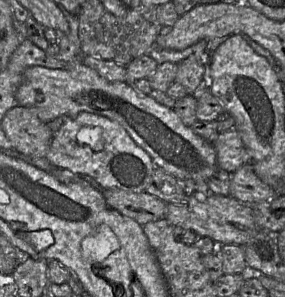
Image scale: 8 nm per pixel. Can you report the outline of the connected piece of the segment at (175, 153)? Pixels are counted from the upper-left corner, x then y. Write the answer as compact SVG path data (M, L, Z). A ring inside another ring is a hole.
M82 61L75 62L65 69L50 69L42 66L27 68L23 74L22 83L17 89L16 100L18 106L31 109L41 121L46 123L58 117L73 118L82 112L101 115L118 122L136 144L150 155L156 168L164 170L185 185L187 196L194 192L204 192L205 179L218 168L214 144L209 143L197 135L191 127L185 125L174 109L159 104L154 98L141 92L126 80L105 79Z

